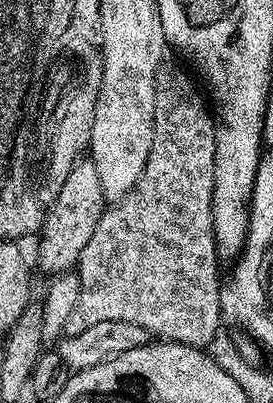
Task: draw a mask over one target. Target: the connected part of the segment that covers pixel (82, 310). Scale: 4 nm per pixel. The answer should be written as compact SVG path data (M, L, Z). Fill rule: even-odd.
M162 63L162 64L161 64L161 65L160 65L160 67L158 67L158 69L157 69L157 74L156 74L156 75L155 75L155 119L154 119L154 120L153 120L153 138L152 138L152 139L151 139L151 151L150 151L150 152L149 152L149 154L148 154L148 155L147 155L147 167L143 167L143 175L139 175L139 183L135 183L135 187L131 187L131 191L130 191L130 192L129 192L129 194L128 194L128 195L126 195L126 197L124 197L124 199L123 199L123 200L122 200L122 201L119 201L119 202L116 202L116 203L113 203L113 204L110 204L110 205L109 205L109 206L108 206L108 208L106 208L106 210L105 210L105 213L104 213L104 214L103 214L103 215L102 215L102 216L101 216L101 218L100 218L100 219L99 219L99 223L98 223L98 225L97 225L97 226L95 226L95 232L93 232L93 234L92 234L92 235L91 235L91 239L90 239L90 240L89 240L89 241L88 241L88 242L87 242L87 247L83 247L83 255L82 255L82 256L81 256L81 261L80 261L80 263L79 263L79 264L78 264L78 265L77 265L77 267L76 267L76 272L78 272L78 273L80 273L80 275L81 275L81 290L80 290L80 291L79 291L79 303L75 303L75 311L71 311L71 319L67 319L67 323L66 323L66 324L65 324L65 332L64 332L64 336L67 336L67 337L70 337L70 336L71 336L71 335L79 335L79 331L87 331L87 327L92 327L92 326L93 326L93 325L94 325L94 323L111 323L111 322L112 322L112 321L126 321L126 322L127 322L127 323L135 323L135 324L136 324L136 325L138 325L138 326L139 326L139 327L143 327L143 328L144 328L144 329L145 329L145 330L147 330L147 332L148 332L148 333L149 333L149 334L151 334L151 335L152 335L152 336L153 336L153 337L154 337L154 338L157 338L157 339L164 339L164 340L166 340L166 341L177 341L177 342L179 342L179 344L181 344L181 345L193 345L193 346L195 346L195 347L196 347L196 348L197 348L197 349L205 349L205 348L206 348L206 347L209 347L209 344L211 344L211 343L212 343L212 341L213 341L213 340L215 340L215 339L216 339L216 337L217 337L217 328L219 328L219 327L220 327L220 325L221 325L221 321L222 321L222 322L223 322L223 314L222 314L222 311L221 311L221 287L222 287L222 284L223 284L223 277L220 277L220 275L219 275L219 274L217 274L217 264L219 264L219 258L218 258L218 256L217 256L217 244L216 244L216 243L215 243L215 231L214 231L214 230L213 230L213 188L214 188L214 187L215 187L215 131L216 131L216 130L217 130L217 125L216 125L216 124L215 124L215 117L214 117L214 114L213 114L213 113L212 113L212 112L211 112L211 109L210 109L210 106L209 106L209 105L208 105L208 104L207 104L207 101L206 101L206 98L205 98L205 97L204 97L204 96L203 96L203 93L202 93L202 97L203 97L203 98L201 98L201 93L200 93L200 91L199 91L199 90L197 90L197 85L198 85L198 82L197 82L197 81L196 81L196 80L194 80L194 81L195 81L195 82L193 82L193 81L192 81L192 79L191 79L191 78L189 78L189 77L188 77L188 75L187 75L187 74L185 74L185 73L184 73L184 71L183 71L183 70L181 70L181 69L180 69L180 67L179 67L179 66L177 66L177 65L169 65L169 63Z

